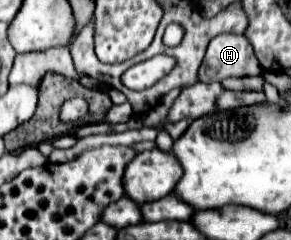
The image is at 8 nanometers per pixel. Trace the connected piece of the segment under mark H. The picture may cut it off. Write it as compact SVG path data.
M224 33L210 41L200 67L200 81L224 81L228 77L262 75L262 67L244 35Z

